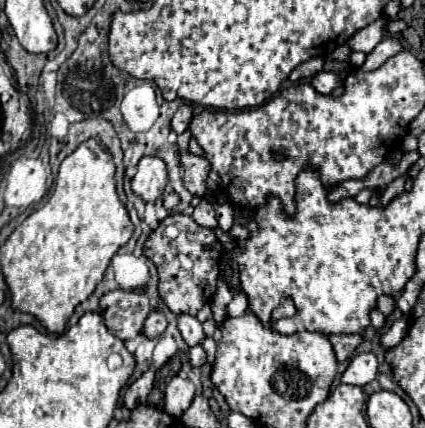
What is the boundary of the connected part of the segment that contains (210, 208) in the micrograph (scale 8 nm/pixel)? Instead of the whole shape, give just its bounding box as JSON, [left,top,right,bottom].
[193,200,219,230]

